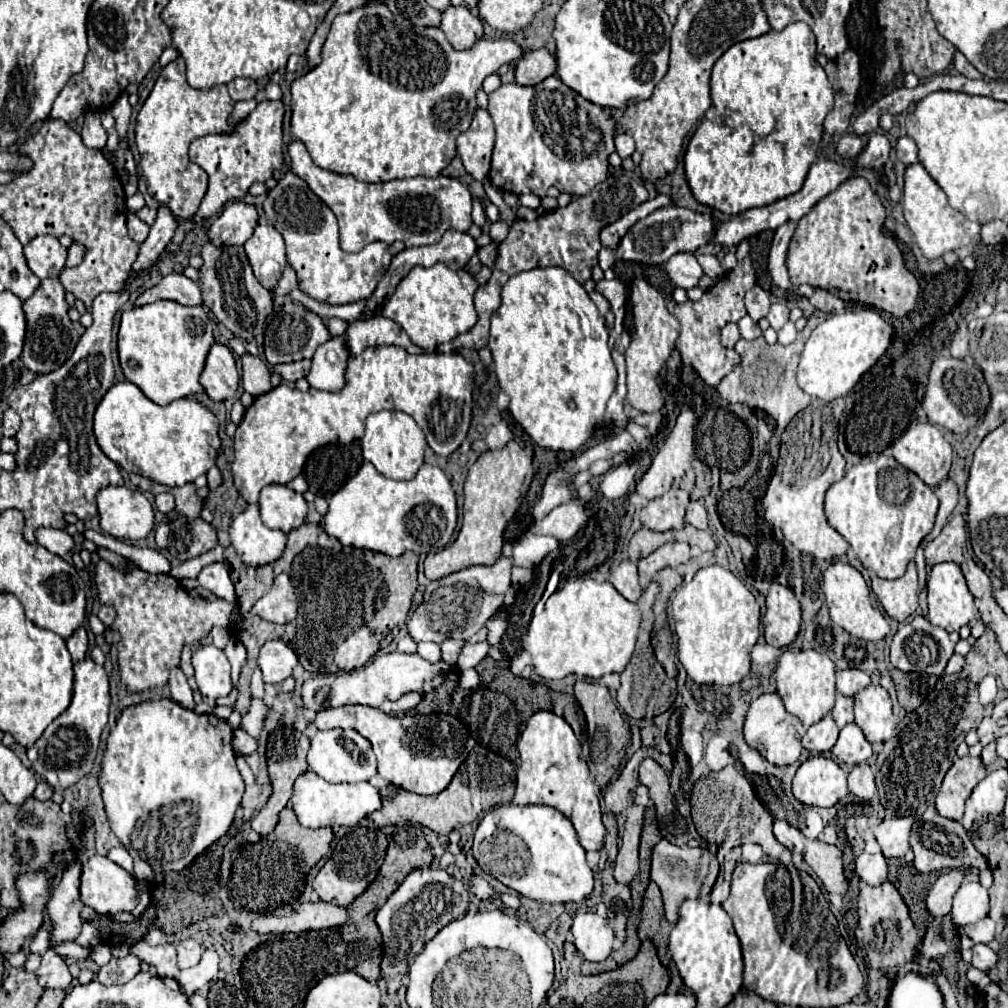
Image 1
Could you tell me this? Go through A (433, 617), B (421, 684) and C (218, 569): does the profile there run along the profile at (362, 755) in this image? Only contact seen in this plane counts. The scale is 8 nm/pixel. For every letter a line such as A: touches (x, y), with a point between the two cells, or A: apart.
A: apart
B: apart
C: apart

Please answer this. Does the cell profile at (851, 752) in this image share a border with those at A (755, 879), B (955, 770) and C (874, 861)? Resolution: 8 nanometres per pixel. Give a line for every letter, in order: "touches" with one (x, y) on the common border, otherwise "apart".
A: apart
B: apart
C: apart

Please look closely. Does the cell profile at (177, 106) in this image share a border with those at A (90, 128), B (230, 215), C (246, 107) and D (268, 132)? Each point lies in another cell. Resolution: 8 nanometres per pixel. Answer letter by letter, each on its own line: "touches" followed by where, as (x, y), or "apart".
A: apart
B: apart
C: touches (230, 114)
D: touches (201, 166)

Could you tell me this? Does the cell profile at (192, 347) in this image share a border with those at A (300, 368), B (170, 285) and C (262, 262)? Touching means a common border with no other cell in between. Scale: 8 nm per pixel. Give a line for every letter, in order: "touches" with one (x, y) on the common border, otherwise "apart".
A: apart
B: touches (167, 299)
C: apart

